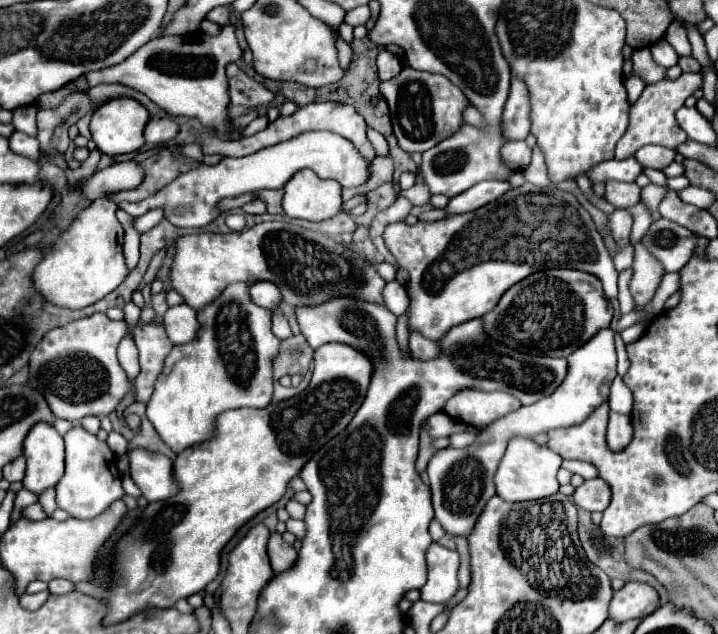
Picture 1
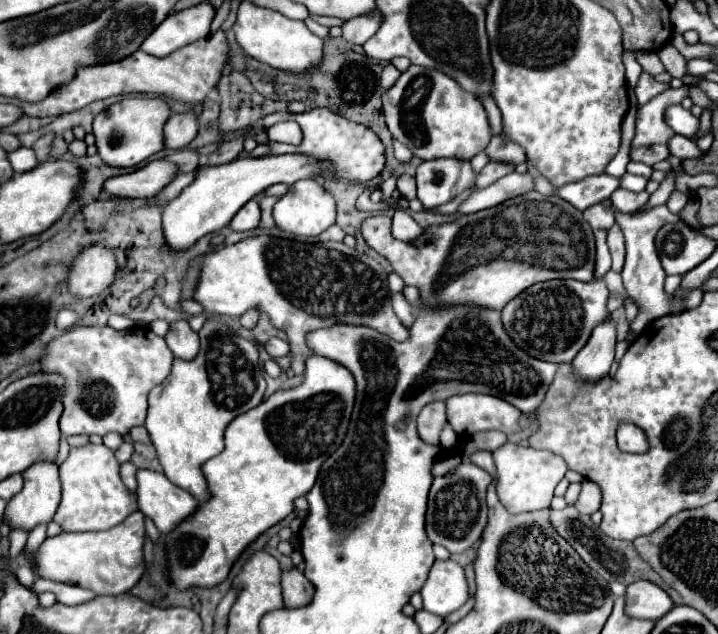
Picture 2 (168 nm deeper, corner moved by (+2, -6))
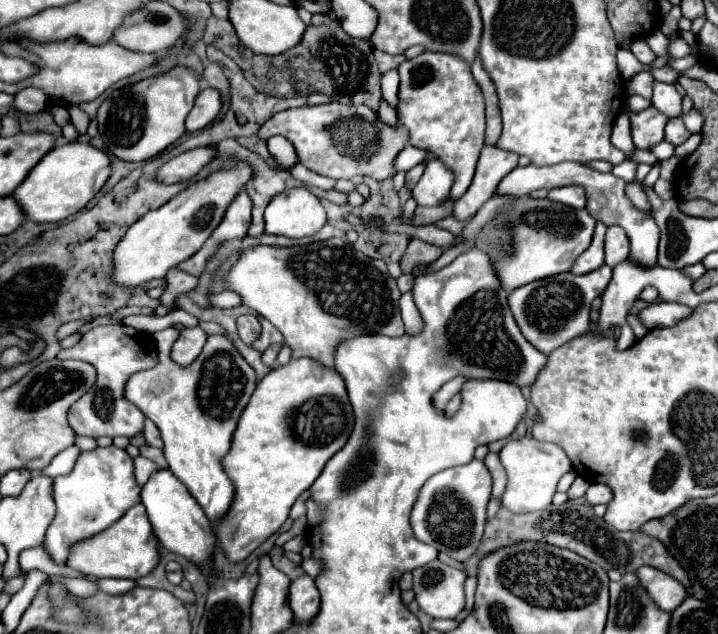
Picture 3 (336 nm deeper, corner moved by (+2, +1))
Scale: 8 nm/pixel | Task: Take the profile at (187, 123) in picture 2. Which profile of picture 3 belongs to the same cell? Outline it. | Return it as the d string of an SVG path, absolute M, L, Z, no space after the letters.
M204 88L196 100L194 106L190 110L190 114L186 116L186 132L196 132L206 128L220 112L222 102L220 102L220 94L214 88Z

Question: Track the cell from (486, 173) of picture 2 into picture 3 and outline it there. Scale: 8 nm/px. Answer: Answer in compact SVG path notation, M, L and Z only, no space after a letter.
M447 200L442 206L423 207L417 206L413 214L412 222L416 226L433 224L436 221L443 219L452 214L454 201Z

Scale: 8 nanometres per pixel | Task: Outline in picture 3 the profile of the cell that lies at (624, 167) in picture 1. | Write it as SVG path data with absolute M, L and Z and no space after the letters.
M560 186L548 192L550 200L568 204L570 208L584 208L584 188L582 186Z

